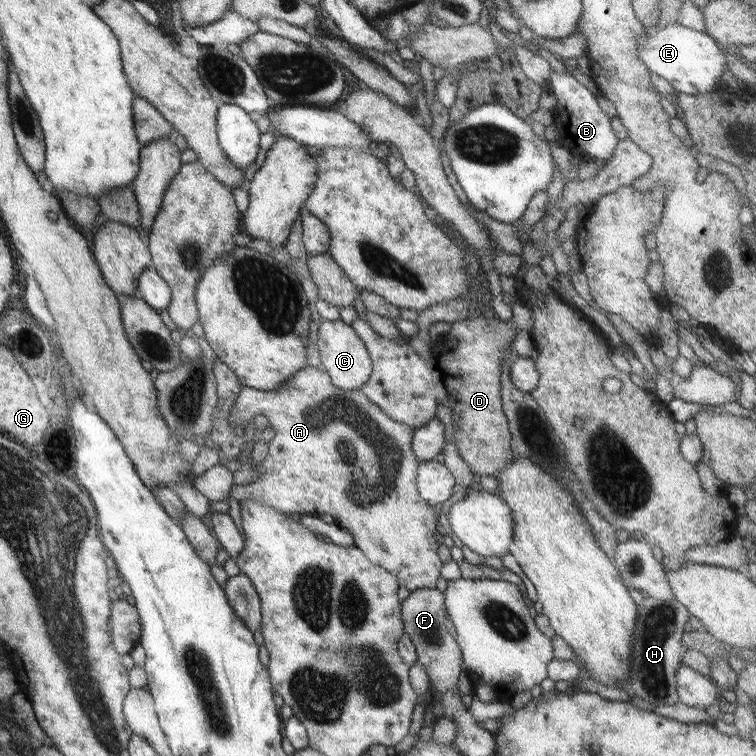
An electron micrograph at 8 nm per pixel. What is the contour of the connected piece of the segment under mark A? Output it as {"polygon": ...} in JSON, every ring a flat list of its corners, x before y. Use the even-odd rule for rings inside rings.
{"polygon":[[309,365,268,392,241,387,227,418,229,427,245,425,256,414,267,418,275,435,268,442,267,456,258,468,261,475,247,485,233,485,230,488,231,498,237,501,251,498,287,514,329,514,334,523,351,533,353,544,369,562,393,574,399,587,409,592,435,589,442,567,437,557,438,544,433,537,438,521,437,507,427,504,417,492,419,460,410,448,414,430,411,426,391,420,359,389,340,390,332,386,323,370]]}

